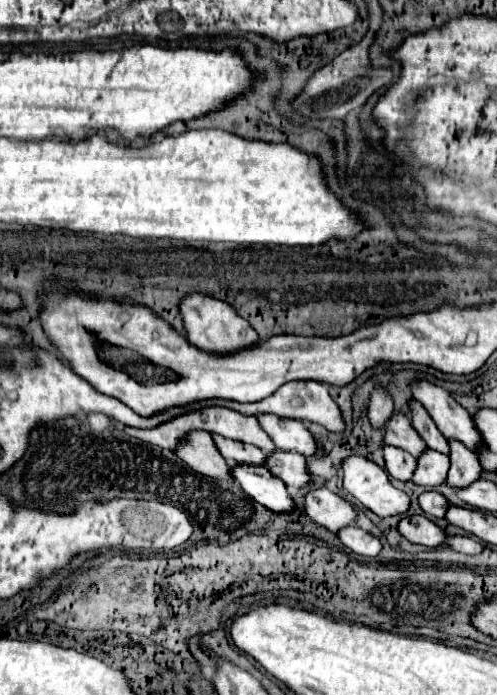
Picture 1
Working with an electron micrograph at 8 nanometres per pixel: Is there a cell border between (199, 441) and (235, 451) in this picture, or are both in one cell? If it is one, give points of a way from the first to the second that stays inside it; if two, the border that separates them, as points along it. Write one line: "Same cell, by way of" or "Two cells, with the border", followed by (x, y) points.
Two cells, with the border (213, 437), (217, 450), (219, 450), (221, 456), (224, 456), (224, 459), (228, 462), (228, 465), (230, 465), (230, 467)

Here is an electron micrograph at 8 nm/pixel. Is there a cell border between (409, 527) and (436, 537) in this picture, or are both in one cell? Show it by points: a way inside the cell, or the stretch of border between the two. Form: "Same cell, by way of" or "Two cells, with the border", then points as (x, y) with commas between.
Same cell, by way of (417, 535)

